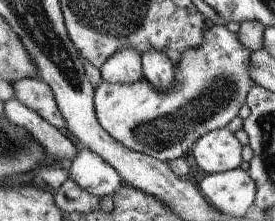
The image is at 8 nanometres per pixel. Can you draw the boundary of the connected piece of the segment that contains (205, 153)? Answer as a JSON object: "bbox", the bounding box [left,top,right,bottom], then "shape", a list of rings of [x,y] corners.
{"bbox":[190,127,242,175],"shape":[[[226,127],[204,134],[190,149],[198,168],[209,175],[239,168],[242,162],[242,146]]]}

